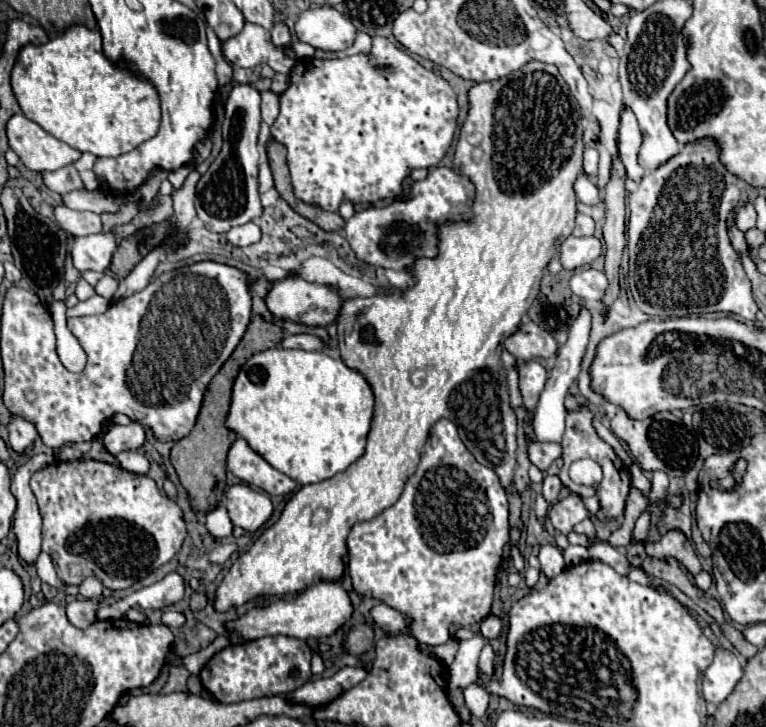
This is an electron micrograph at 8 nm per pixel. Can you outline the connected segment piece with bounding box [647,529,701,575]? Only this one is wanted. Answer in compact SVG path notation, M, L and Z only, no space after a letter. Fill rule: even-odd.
M671 529L667 531L659 543L655 545L649 545L647 547L647 553L651 557L675 557L681 565L687 567L689 573L697 573L701 571L701 563L699 563L699 557L693 549L693 545L689 543L689 539L683 535L683 531L679 529Z

